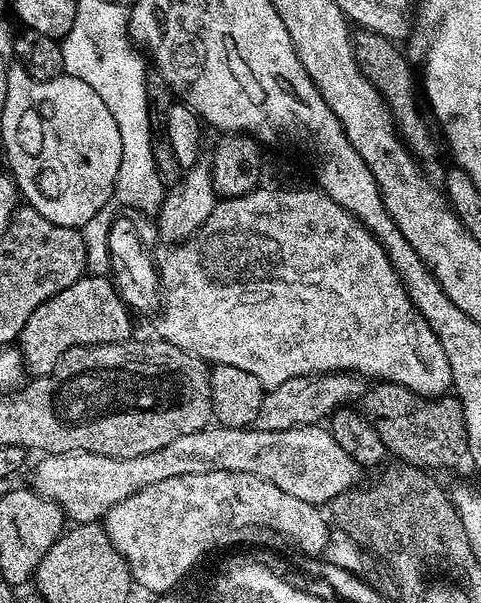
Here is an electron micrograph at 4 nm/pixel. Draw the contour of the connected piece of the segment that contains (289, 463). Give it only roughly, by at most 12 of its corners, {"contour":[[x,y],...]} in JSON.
{"contour":[[208,425],[132,459],[43,455],[31,475],[72,524],[210,471],[327,505],[361,469],[326,426]]}

